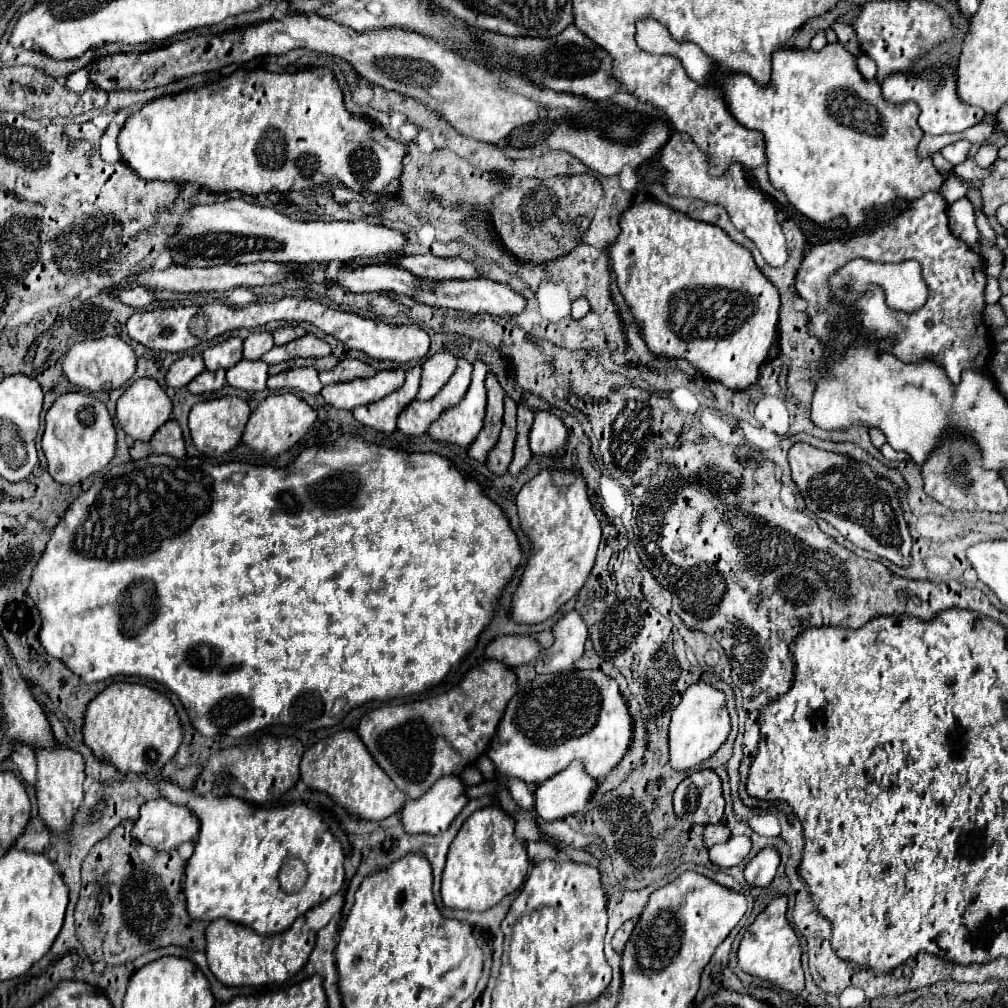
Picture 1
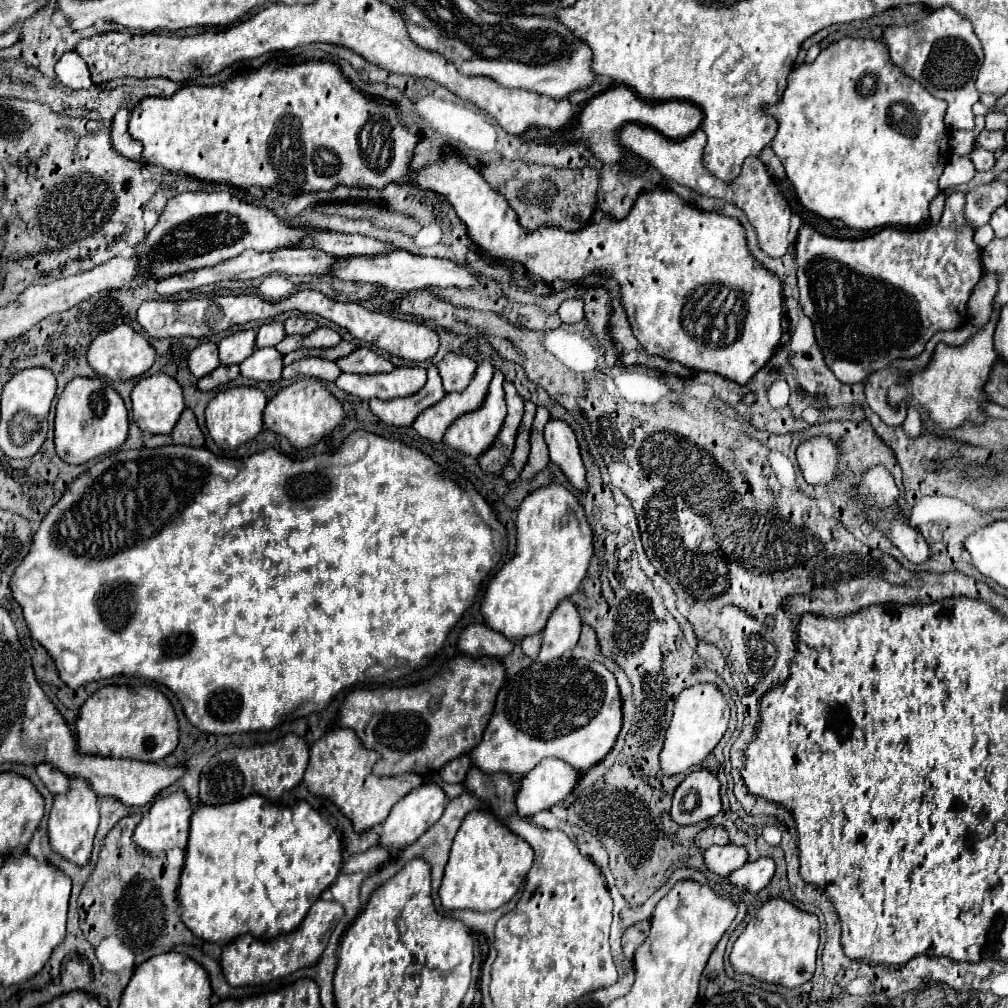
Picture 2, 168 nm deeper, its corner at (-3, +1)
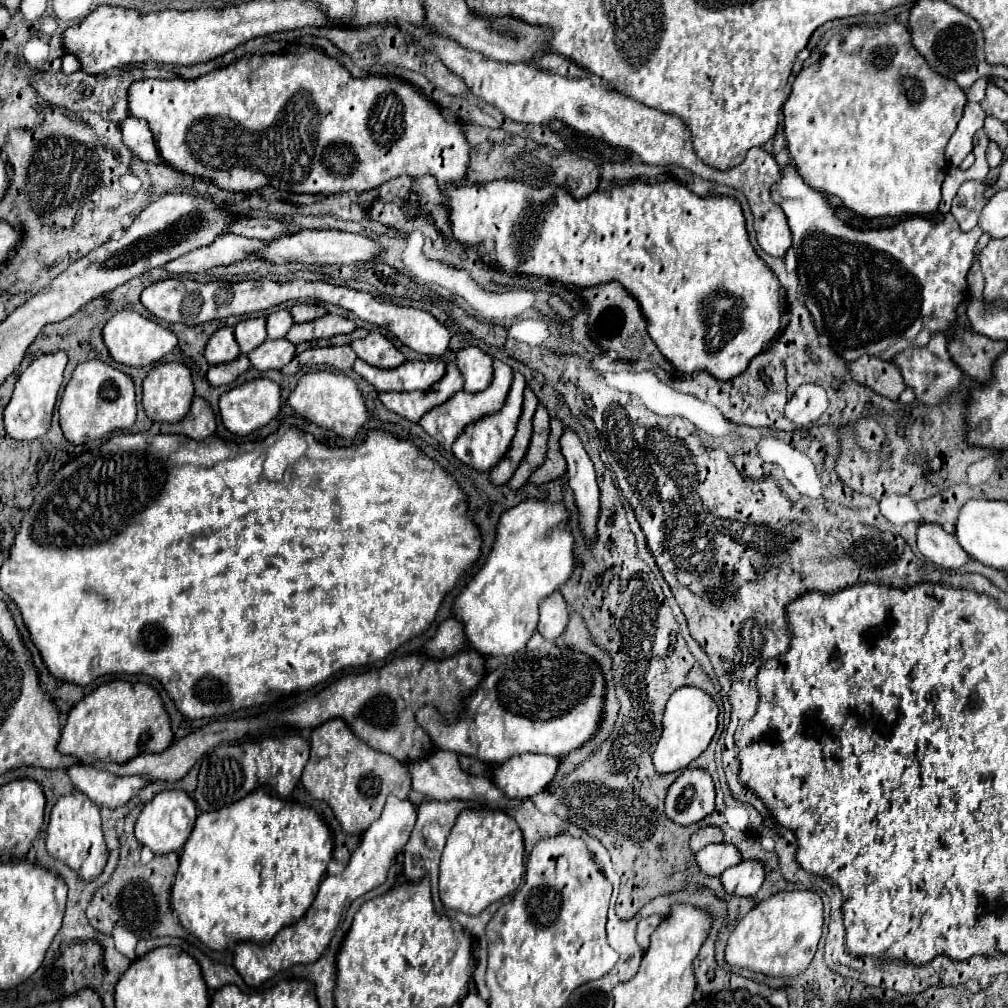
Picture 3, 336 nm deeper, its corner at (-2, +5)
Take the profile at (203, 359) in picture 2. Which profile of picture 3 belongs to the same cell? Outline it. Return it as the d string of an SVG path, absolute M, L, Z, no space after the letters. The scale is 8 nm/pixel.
M221 327L217 333L211 335L207 347L205 347L205 359L209 365L229 363L241 355L241 349L235 341L233 327Z

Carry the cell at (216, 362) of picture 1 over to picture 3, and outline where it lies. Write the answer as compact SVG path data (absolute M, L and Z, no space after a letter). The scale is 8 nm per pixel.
M251 317L235 325L235 337L243 353L253 351L267 339L267 329L265 329L265 317Z

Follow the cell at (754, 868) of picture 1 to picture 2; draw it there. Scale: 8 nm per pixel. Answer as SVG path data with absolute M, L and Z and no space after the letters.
M762 857L758 861L748 861L746 865L742 865L740 869L736 869L728 879L732 885L736 885L738 889L744 889L744 891L760 891L764 889L770 879L774 875L774 859L770 857Z

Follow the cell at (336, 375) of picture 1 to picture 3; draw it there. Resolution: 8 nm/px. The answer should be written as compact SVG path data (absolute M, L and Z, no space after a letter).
M373 331L365 339L351 343L357 357L375 367L399 367L405 361L405 355L381 333Z

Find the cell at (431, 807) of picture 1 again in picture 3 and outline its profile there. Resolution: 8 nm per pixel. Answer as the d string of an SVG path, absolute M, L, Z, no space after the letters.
M391 797L391 801L387 801L379 821L375 821L375 825L371 825L371 829L367 829L367 833L361 835L361 843L353 851L345 869L339 875L333 875L333 877L327 875L321 881L319 893L317 893L313 905L295 925L281 929L269 945L263 945L263 947L255 945L255 943L239 943L237 945L233 965L239 971L239 975L245 979L247 985L257 987L263 981L271 979L275 973L285 971L285 969L299 965L299 963L303 963L303 965L315 963L325 953L325 949L327 949L343 913L347 911L349 903L353 899L357 899L359 895L385 883L391 861L395 859L397 851L405 847L409 833L413 831L415 813L417 813L417 807L413 807L411 801L395 801L395 797Z

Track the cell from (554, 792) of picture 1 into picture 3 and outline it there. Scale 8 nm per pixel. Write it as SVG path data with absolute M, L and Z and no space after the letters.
M521 753L493 767L491 779L509 799L529 799L543 791L557 771L559 759L551 755Z

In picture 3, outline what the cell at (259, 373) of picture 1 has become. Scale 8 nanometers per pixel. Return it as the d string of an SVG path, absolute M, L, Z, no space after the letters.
M267 339L247 357L251 359L251 365L259 371L281 369L295 357L295 345L287 339Z

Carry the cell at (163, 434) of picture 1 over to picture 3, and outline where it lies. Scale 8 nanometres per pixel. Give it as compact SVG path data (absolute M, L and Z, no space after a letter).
M195 397L191 411L187 413L187 417L181 421L185 425L185 433L195 441L203 441L205 437L213 435L217 429L217 421L215 421L215 413L211 409L211 405L203 399L203 397Z

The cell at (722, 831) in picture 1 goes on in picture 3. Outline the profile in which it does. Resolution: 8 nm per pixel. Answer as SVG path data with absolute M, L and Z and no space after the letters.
M701 827L699 831L695 831L691 835L691 849L693 853L697 853L699 849L703 849L709 843L721 843L723 841L723 831L719 827Z

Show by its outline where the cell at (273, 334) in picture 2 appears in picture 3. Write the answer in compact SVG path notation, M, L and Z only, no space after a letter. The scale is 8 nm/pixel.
M275 311L267 317L267 333L271 339L281 339L293 327L293 317L289 311Z

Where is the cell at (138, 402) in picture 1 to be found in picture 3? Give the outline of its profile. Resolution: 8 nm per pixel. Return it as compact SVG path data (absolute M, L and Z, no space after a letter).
M163 363L149 371L143 381L143 409L151 421L181 421L191 407L195 387L189 367Z

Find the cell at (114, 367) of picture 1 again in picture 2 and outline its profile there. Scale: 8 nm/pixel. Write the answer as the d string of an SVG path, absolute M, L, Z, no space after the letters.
M118 325L116 329L98 335L90 343L86 359L88 359L88 365L94 369L94 373L98 377L104 377L108 381L128 381L128 379L140 377L142 373L146 373L152 367L154 349L148 345L148 339L138 335L132 327Z

